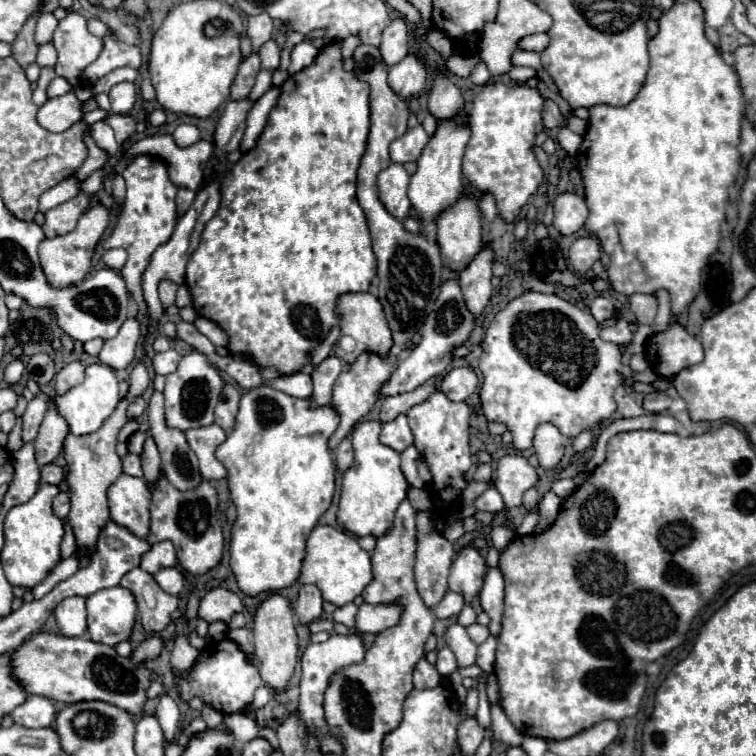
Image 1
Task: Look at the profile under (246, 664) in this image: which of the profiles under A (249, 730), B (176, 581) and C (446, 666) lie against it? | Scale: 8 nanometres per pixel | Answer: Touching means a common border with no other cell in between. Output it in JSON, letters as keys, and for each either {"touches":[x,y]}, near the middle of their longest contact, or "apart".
{"A":{"touches":[234,713]},"B":"apart","C":"apart"}

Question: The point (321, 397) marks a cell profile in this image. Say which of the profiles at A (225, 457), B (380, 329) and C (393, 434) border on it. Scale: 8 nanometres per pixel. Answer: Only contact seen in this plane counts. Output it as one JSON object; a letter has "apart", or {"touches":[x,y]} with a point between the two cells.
{"A":{"touches":[315,408]},"B":{"touches":[340,359]},"C":"apart"}

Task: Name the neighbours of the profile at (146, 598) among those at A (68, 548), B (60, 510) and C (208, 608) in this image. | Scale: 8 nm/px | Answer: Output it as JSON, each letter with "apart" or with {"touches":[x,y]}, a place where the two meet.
{"A":"apart","B":"apart","C":"apart"}

